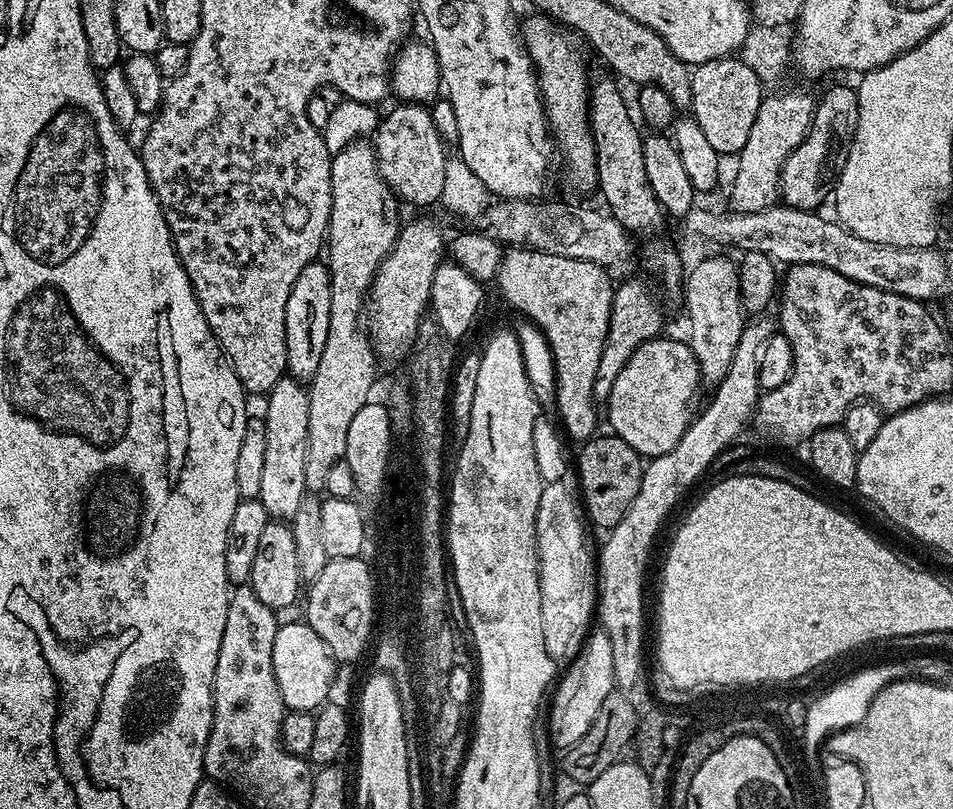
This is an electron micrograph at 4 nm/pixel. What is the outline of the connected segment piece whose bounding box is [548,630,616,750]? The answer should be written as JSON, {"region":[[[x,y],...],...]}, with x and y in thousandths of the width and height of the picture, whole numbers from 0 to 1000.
{"region":[[[632,779],[622,780],[613,792],[613,802],[591,831],[577,860],[579,881],[575,885],[575,900],[579,904],[580,917],[589,927],[595,927],[609,916],[615,902],[619,902],[623,888],[627,888],[627,876],[632,874],[636,858],[644,854],[644,803],[637,784]]]}

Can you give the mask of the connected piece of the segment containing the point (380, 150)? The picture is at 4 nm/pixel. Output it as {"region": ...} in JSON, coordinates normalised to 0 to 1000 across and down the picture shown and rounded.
{"region":[[[420,126],[414,131],[417,133],[404,148],[402,145],[398,150],[392,164],[399,219],[423,251],[425,247],[428,252],[458,252],[465,240],[469,208],[463,169],[446,130]]]}

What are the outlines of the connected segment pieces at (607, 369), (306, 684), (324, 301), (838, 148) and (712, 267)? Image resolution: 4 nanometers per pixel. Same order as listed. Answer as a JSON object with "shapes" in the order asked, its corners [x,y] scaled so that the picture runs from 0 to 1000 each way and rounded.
{"shapes":[[[[661,346],[648,351],[643,360],[641,396],[638,404],[637,420],[634,424],[632,441],[629,443],[627,459],[624,462],[621,492],[627,499],[637,498],[640,482],[643,481],[644,468],[656,455],[657,447],[663,441],[664,433],[678,422],[694,414],[695,386],[683,358],[674,349]]],[[[322,769],[315,771],[295,770],[288,784],[288,838],[296,858],[299,876],[308,880],[331,881],[348,855],[348,839],[353,836],[354,817],[348,815],[348,805],[329,784]]],[[[328,324],[313,339],[308,354],[304,354],[304,368],[300,368],[300,452],[301,464],[308,470],[326,472],[334,462],[334,447],[338,447],[338,433],[342,433],[342,413],[346,408],[346,358],[348,340],[344,337],[343,325]]],[[[877,104],[864,120],[856,125],[856,138],[852,143],[852,153],[848,157],[846,171],[829,189],[821,205],[818,216],[818,247],[829,257],[859,258],[865,246],[870,246],[878,220],[881,219],[884,205],[888,205],[890,187],[900,156],[900,116],[897,108],[889,109],[886,104]]],[[[743,316],[730,328],[725,328],[716,357],[716,377],[722,384],[722,415],[720,423],[726,429],[728,443],[735,454],[735,467],[740,476],[750,477],[762,467],[762,457],[766,457],[766,443],[770,443],[770,428],[774,428],[774,418],[779,418],[779,408],[783,399],[783,387],[776,367],[776,333],[773,323],[763,321],[760,316]]]]}

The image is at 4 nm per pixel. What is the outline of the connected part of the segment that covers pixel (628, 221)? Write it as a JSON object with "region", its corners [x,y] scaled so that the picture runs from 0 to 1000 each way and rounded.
{"region":[[[630,99],[626,104],[624,100],[619,109],[619,152],[625,180],[625,225],[629,236],[634,236],[637,261],[651,278],[659,283],[660,288],[684,292],[696,284],[699,263],[682,230],[682,220],[678,220],[673,155],[664,140],[664,145],[659,140],[659,129],[654,116],[646,110],[647,100],[642,99]]]}

